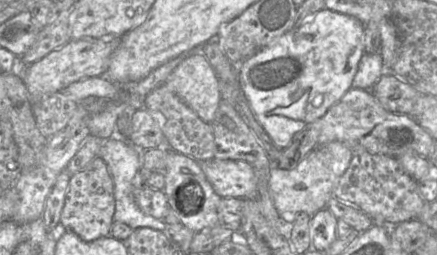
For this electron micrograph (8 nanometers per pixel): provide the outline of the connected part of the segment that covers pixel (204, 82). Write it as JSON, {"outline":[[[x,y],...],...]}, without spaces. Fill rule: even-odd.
{"outline":[[[203,54],[184,58],[165,84],[199,118],[207,123],[213,121],[221,100],[220,80]]]}

